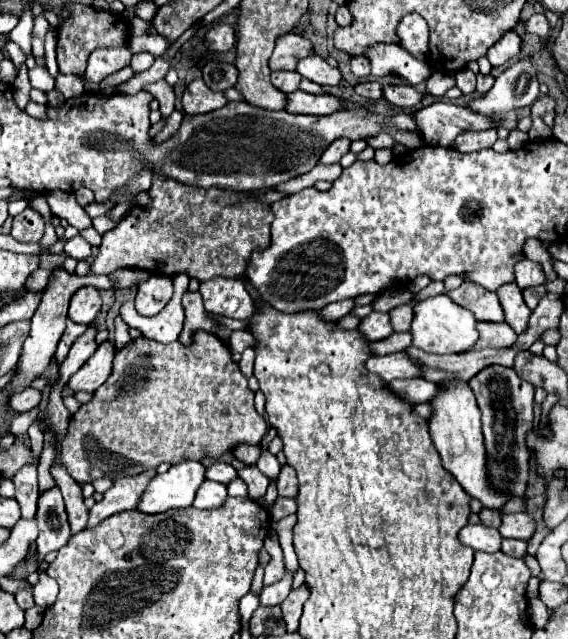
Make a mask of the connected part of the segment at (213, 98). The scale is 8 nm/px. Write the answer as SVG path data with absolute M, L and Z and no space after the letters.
M193 80L183 94L183 110L187 116L205 114L227 104L225 92L213 92L203 80Z

